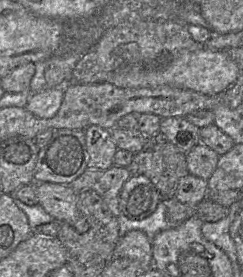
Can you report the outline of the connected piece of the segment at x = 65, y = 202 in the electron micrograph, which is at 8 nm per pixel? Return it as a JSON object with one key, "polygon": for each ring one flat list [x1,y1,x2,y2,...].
{"polygon":[[50,182,33,184,38,204,54,221,66,222,79,233,85,233,89,229,87,220,77,208,78,193,70,185]]}

